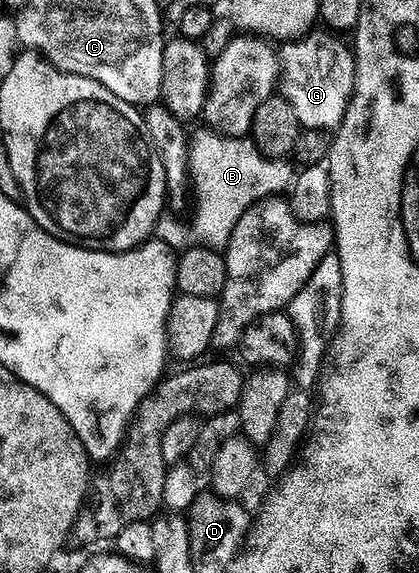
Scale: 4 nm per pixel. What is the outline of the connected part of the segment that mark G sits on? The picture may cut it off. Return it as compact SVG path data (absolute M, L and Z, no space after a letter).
M310 30L280 45L279 92L291 102L291 110L295 110L302 129L336 130L353 97L357 71L350 45L332 31L317 31Z

